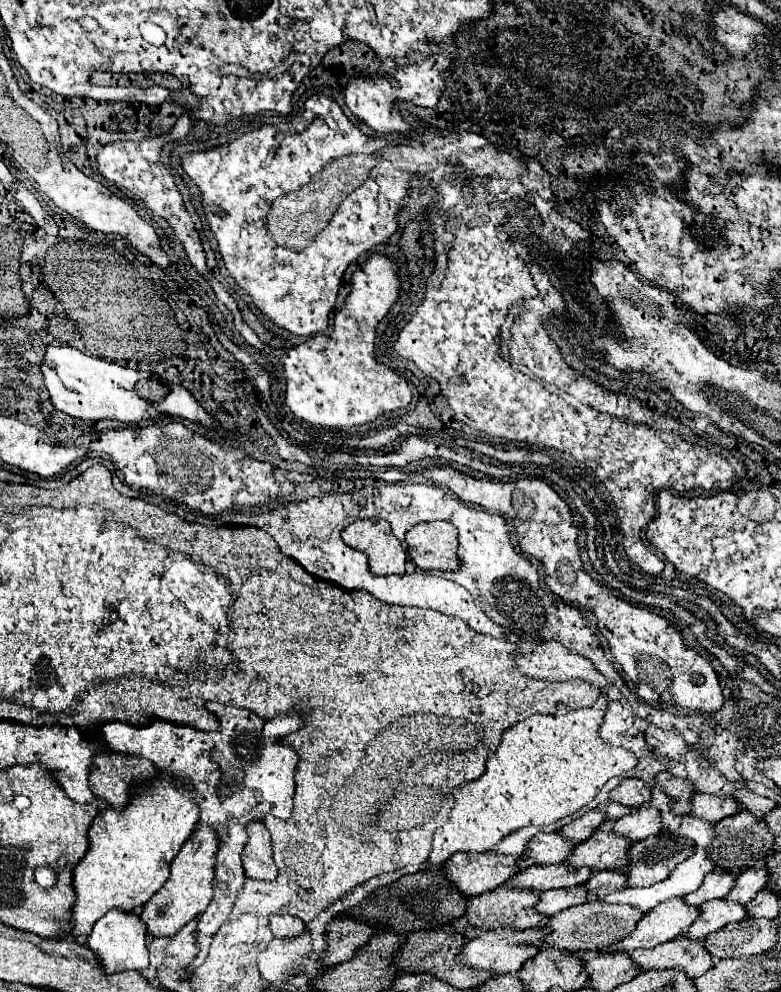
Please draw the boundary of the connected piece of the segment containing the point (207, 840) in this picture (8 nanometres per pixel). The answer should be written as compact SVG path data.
M198 826L192 832L190 840L180 848L178 856L174 858L174 862L170 866L170 878L154 894L154 898L144 904L140 918L146 924L148 938L174 936L174 932L178 932L178 928L186 926L210 904L210 900L212 900L212 884L210 882L214 878L216 848L218 848L218 838L216 838L214 830L210 830L206 826Z

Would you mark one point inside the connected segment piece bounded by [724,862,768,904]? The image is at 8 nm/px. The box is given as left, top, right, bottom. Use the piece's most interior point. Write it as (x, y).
(747, 885)

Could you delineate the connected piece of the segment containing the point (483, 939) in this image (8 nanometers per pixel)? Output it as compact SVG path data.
M498 928L498 932L484 932L478 938L468 940L462 946L458 960L462 960L462 964L466 964L470 968L482 968L482 970L496 972L496 974L514 974L520 970L524 960L532 958L540 950L542 936L546 936L546 932L542 928L528 928L528 930Z

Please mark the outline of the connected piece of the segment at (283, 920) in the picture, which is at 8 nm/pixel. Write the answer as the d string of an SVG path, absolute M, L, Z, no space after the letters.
M274 914L270 916L270 930L274 936L300 936L304 932L304 924L296 916Z

